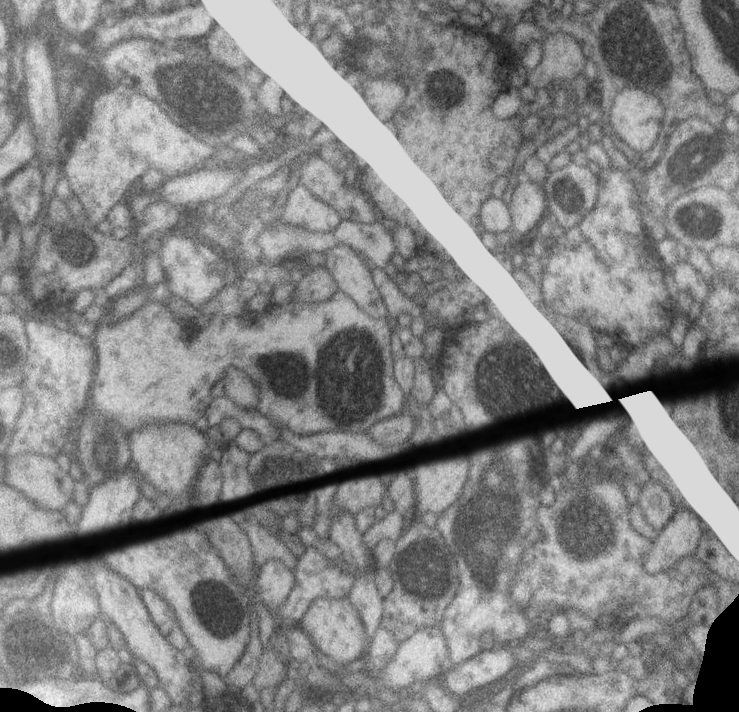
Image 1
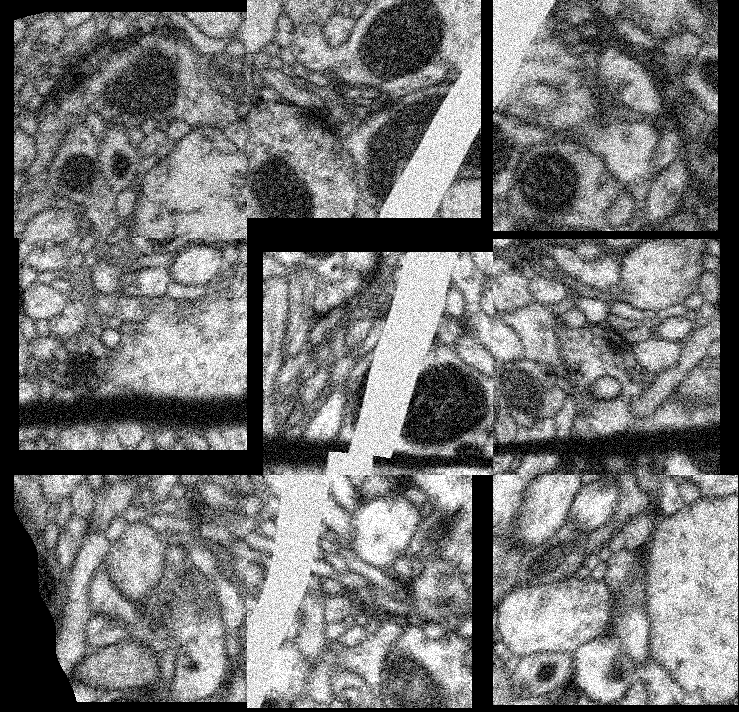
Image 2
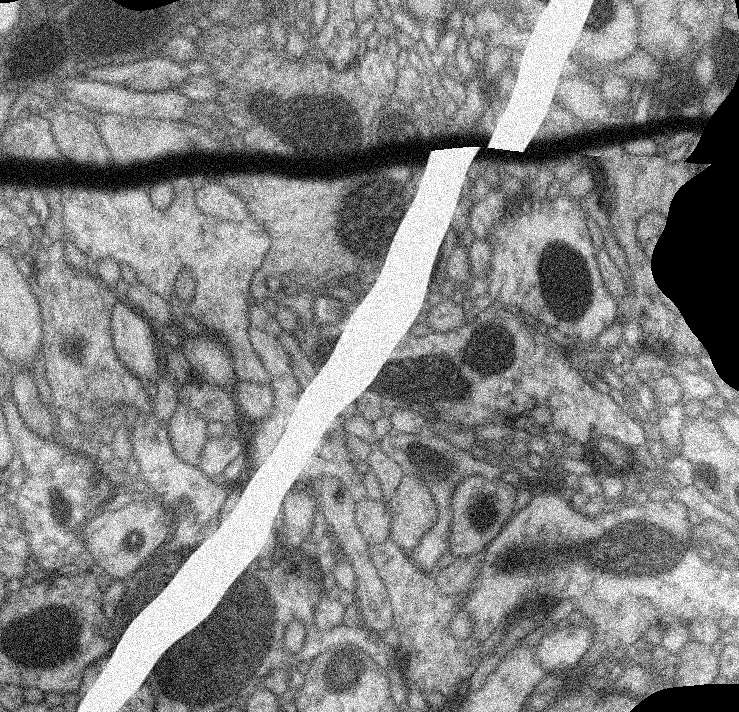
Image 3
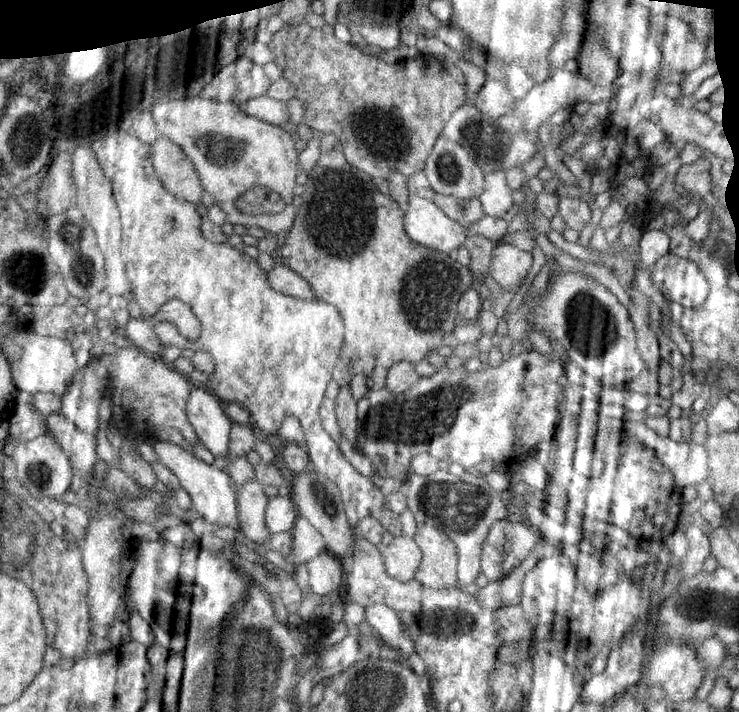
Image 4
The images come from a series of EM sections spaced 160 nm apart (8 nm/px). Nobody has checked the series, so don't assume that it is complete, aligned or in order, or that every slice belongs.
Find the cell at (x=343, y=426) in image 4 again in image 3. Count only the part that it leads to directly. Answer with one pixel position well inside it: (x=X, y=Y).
(x=305, y=373)

